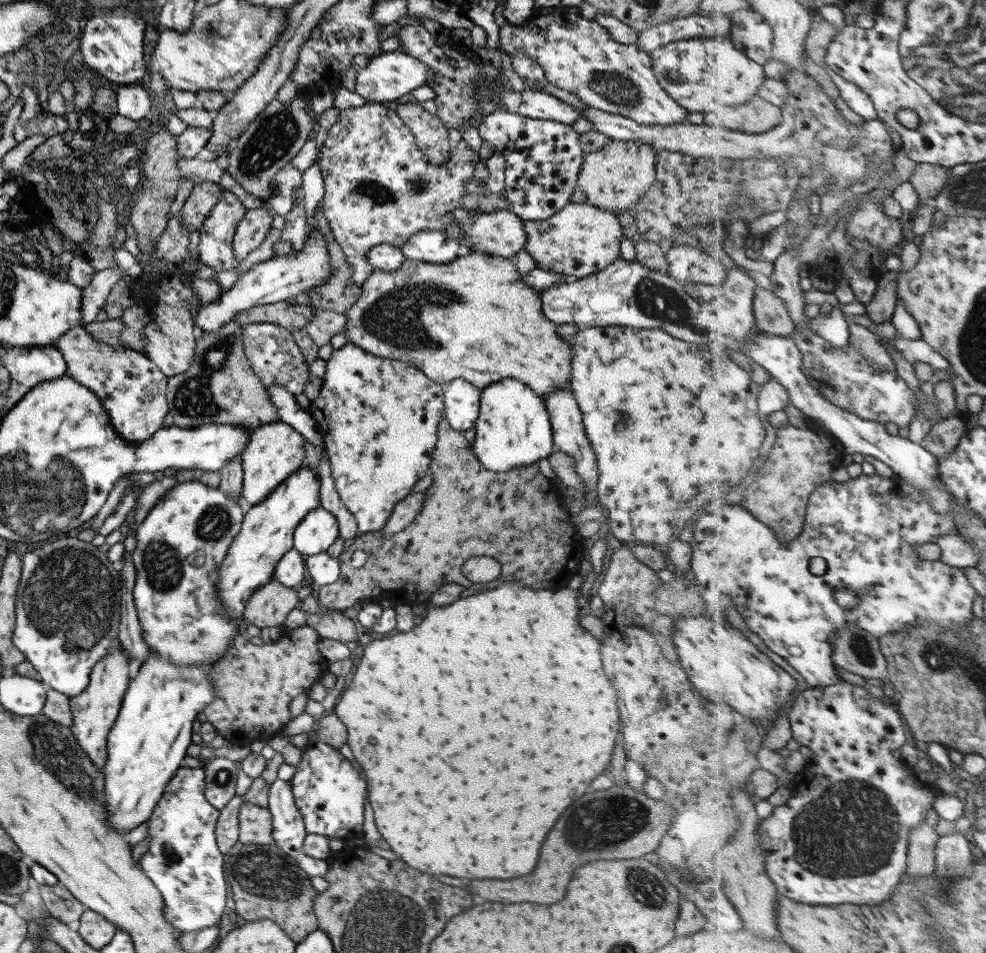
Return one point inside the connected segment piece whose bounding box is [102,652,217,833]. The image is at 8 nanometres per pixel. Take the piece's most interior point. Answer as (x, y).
(148, 742)

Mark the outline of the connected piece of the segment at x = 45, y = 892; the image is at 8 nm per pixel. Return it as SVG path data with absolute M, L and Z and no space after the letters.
M62 884L54 886L39 885L40 894L48 912L54 918L77 930L81 914L87 908Z

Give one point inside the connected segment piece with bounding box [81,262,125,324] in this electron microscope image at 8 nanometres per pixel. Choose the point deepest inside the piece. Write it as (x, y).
(94, 295)

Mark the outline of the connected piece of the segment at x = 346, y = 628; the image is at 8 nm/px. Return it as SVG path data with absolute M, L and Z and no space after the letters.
M337 611L308 614L305 624L312 627L322 639L340 643L358 640L358 631L354 621Z

